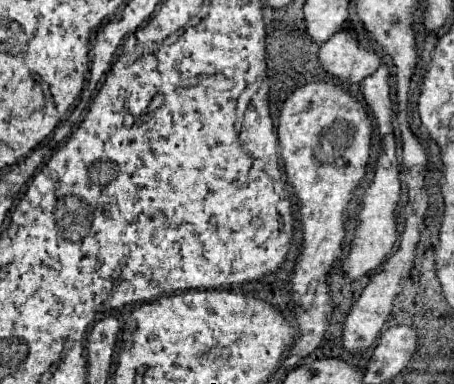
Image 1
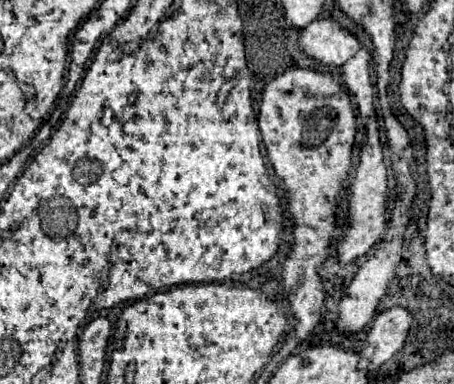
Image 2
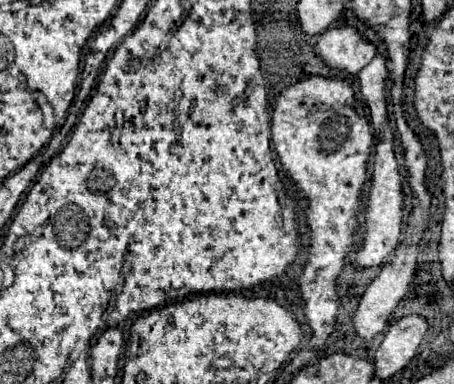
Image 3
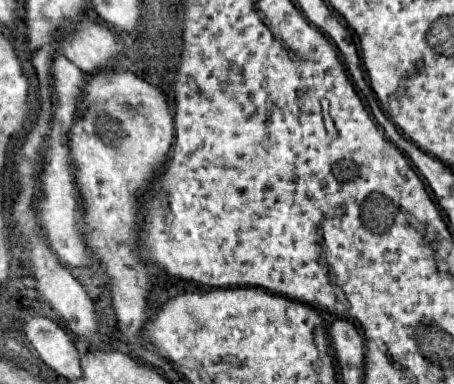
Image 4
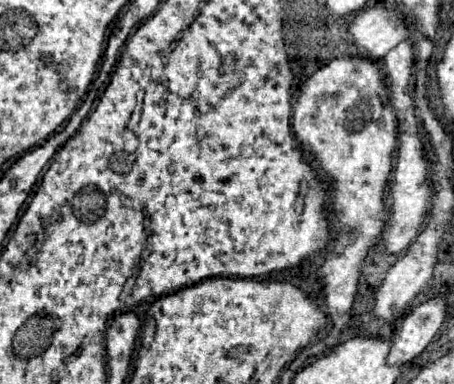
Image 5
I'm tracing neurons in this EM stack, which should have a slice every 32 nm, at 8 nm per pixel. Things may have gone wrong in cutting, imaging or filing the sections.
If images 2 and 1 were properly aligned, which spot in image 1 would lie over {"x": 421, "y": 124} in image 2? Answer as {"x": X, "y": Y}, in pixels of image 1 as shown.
{"x": 441, "y": 140}

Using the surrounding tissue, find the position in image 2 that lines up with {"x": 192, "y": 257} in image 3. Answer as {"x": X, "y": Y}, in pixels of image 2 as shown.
{"x": 181, "y": 247}

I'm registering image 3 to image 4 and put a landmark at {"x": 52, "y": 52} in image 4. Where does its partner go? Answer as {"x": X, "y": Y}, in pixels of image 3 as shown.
{"x": 389, "y": 49}

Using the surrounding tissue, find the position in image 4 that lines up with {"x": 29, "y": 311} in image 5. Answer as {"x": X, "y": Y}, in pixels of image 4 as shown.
{"x": 438, "y": 318}

